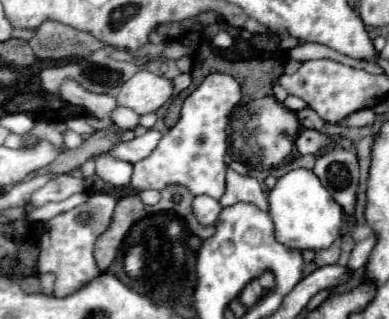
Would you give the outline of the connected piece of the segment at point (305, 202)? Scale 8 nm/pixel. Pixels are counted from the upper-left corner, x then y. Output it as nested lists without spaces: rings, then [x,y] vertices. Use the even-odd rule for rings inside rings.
[[[294,169],[278,179],[276,187],[268,193],[270,211],[278,241],[298,251],[328,249],[342,235],[342,209],[334,197],[322,187],[320,179],[308,169]]]

